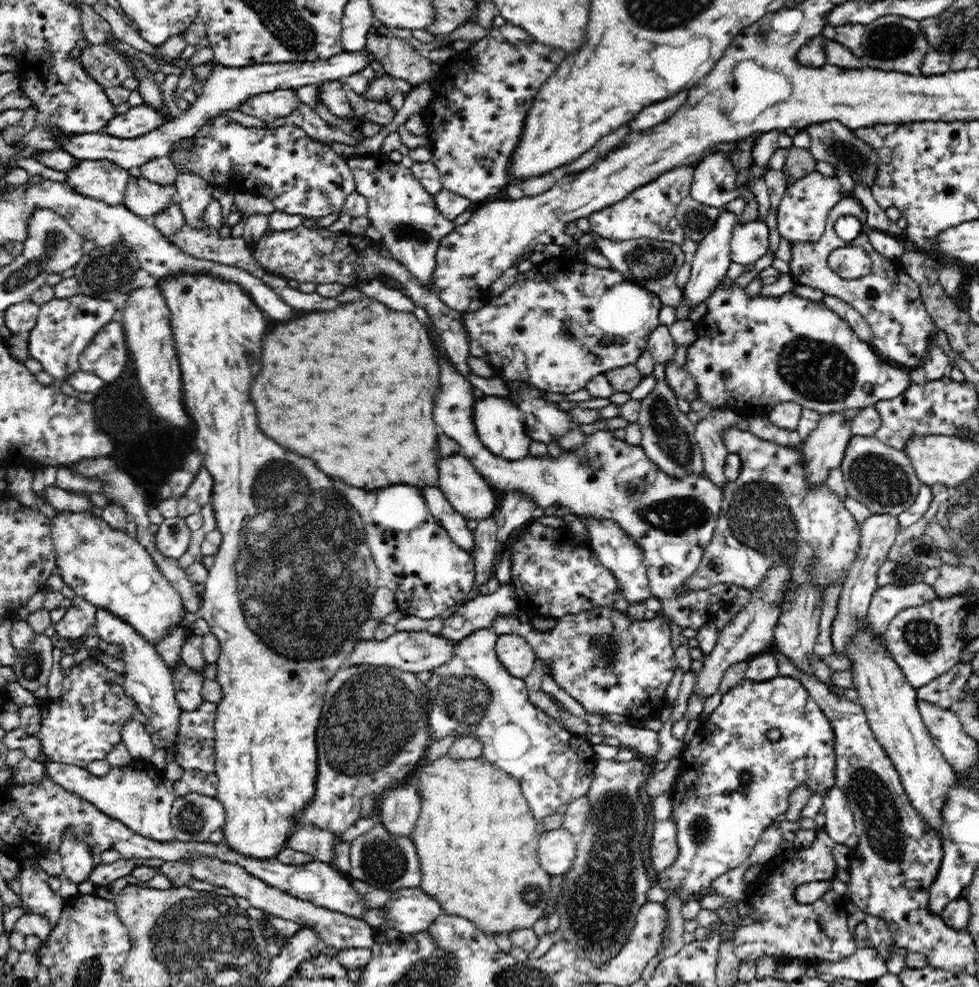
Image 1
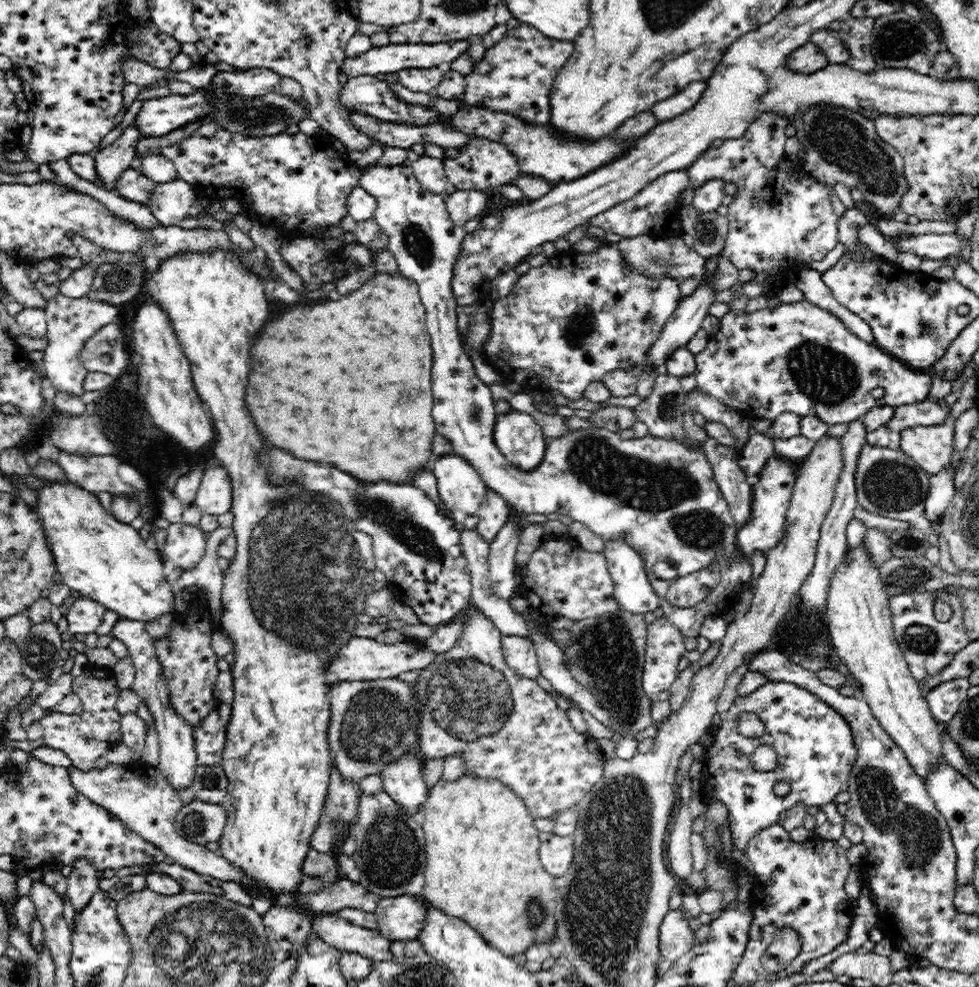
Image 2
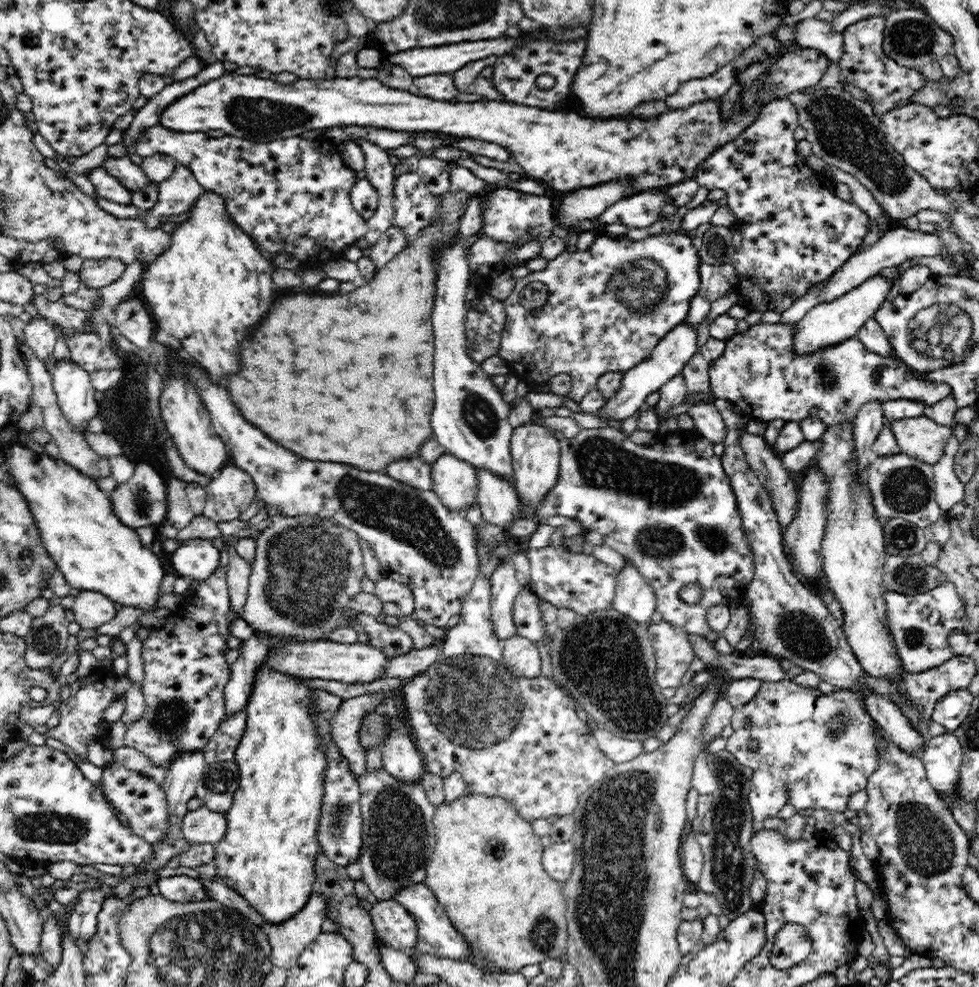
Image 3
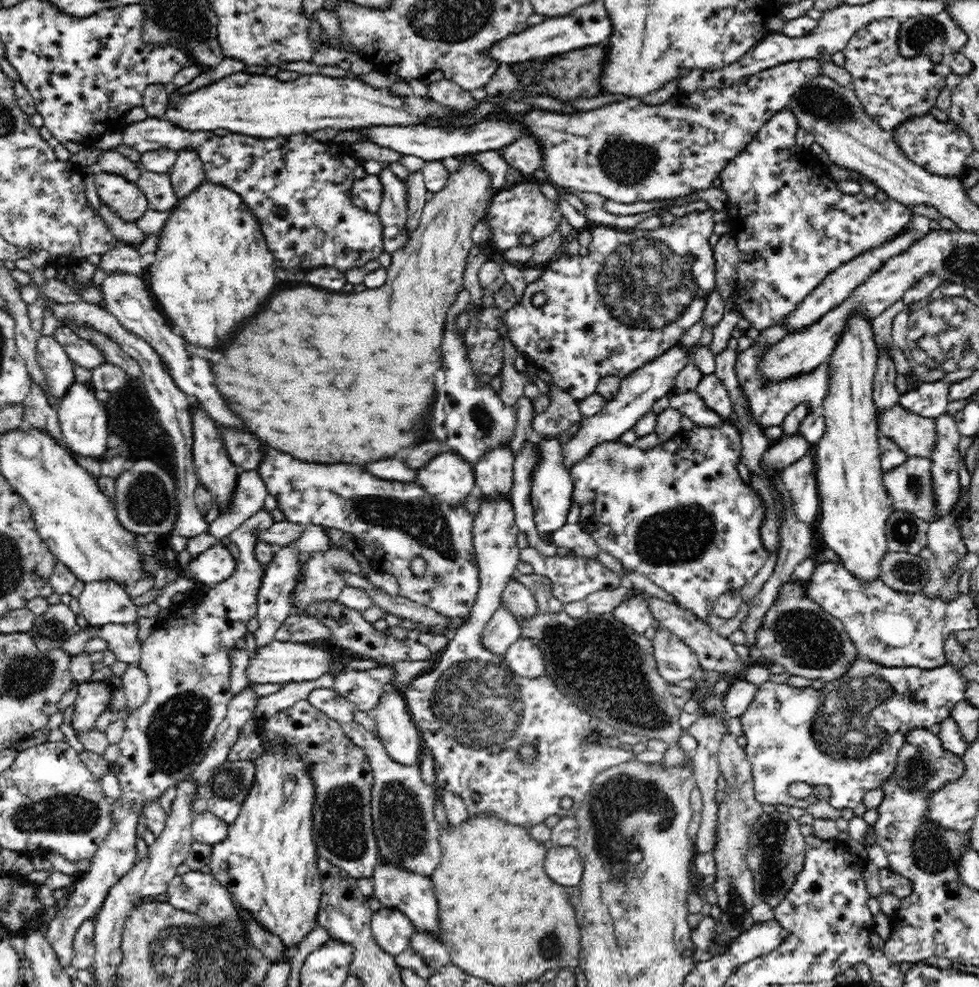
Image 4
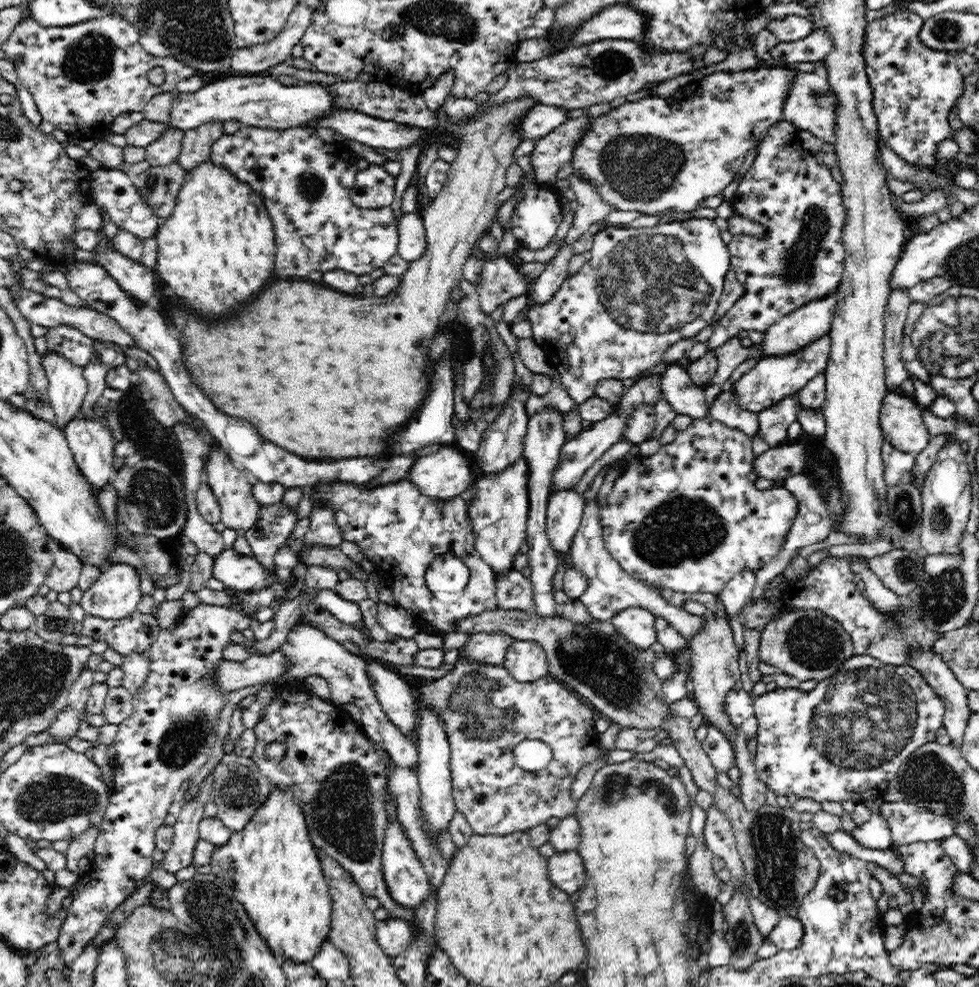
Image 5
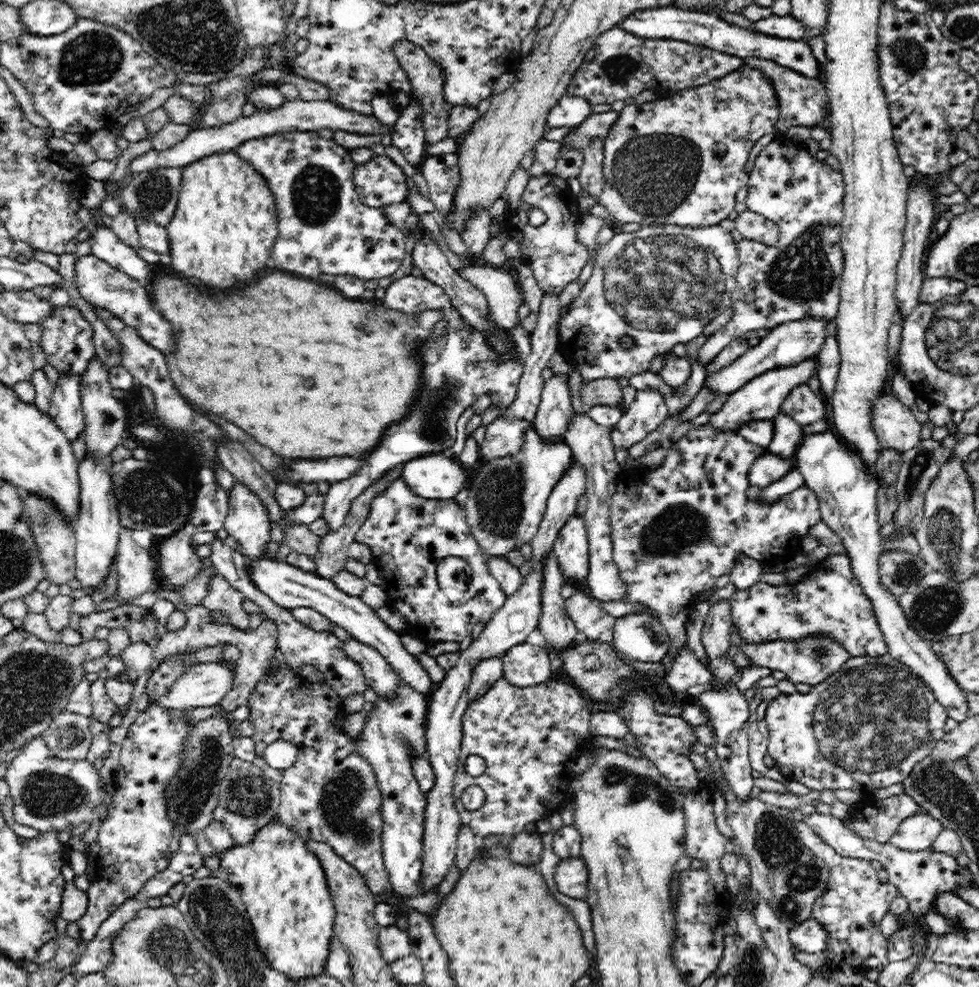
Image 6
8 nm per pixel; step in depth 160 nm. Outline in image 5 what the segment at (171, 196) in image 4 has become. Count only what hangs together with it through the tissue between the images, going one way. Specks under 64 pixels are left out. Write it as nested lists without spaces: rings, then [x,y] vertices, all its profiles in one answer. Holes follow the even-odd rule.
[[[174,161],[164,166],[150,166],[131,181],[154,213],[165,219],[174,211],[185,176],[186,171]]]

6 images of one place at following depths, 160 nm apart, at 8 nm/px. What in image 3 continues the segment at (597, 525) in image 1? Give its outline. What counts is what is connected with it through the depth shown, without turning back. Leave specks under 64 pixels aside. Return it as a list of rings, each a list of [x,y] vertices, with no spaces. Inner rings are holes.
[[[626,561],[626,566],[618,572],[618,578],[612,609],[638,624],[650,624],[657,606],[652,586],[630,561]]]

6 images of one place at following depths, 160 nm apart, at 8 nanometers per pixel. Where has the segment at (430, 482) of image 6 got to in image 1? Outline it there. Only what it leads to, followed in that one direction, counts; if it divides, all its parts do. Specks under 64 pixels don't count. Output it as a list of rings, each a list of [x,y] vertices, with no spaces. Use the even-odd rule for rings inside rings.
[[[460,454],[442,460],[438,468],[438,485],[450,504],[467,520],[494,517],[496,496],[493,488],[476,467]]]

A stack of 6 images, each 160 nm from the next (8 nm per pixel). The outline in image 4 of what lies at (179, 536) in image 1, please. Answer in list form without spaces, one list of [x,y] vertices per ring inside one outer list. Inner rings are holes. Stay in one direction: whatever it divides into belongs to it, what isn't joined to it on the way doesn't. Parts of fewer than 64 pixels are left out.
[[[217,543],[206,552],[198,554],[188,562],[188,569],[198,579],[199,586],[209,587],[228,580],[236,574],[238,560],[235,560],[228,548],[222,543]]]

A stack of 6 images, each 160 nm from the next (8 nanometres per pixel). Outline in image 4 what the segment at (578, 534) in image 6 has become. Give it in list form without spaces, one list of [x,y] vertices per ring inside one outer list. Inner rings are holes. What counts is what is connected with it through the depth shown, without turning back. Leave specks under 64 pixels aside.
[[[557,437],[538,440],[539,445],[539,465],[535,466],[534,478],[531,480],[531,503],[534,513],[534,520],[538,532],[546,538],[554,533],[561,526],[566,524],[566,516],[570,506],[572,506],[573,490],[575,488],[571,479],[571,474],[564,465],[564,453],[562,453],[562,443]]]

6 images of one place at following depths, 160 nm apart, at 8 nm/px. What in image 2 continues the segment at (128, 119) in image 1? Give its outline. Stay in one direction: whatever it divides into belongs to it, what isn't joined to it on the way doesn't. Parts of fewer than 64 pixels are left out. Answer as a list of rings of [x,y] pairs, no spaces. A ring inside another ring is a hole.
[[[216,87],[194,90],[189,96],[171,94],[166,98],[152,98],[143,102],[142,109],[137,113],[134,125],[142,133],[142,137],[161,136],[174,130],[182,130],[184,126],[200,125],[200,122],[214,122],[216,125],[236,134],[247,134],[250,138],[275,137],[284,134],[292,124],[298,125],[302,118],[310,118],[308,103],[300,102],[269,91],[255,98],[244,98],[240,95],[216,95]]]

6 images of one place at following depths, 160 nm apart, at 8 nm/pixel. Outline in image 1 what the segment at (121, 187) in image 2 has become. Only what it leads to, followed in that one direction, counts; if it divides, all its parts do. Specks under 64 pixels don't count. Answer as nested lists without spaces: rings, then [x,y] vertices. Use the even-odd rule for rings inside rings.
[[[130,177],[123,205],[139,217],[156,216],[177,202],[177,191],[173,185],[161,185],[144,177]]]

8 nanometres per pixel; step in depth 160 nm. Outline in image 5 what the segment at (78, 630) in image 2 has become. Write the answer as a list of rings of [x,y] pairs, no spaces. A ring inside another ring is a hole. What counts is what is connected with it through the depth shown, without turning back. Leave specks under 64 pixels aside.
[[[117,563],[101,573],[98,581],[83,593],[79,603],[86,615],[103,620],[121,620],[137,612],[142,595],[135,567]]]

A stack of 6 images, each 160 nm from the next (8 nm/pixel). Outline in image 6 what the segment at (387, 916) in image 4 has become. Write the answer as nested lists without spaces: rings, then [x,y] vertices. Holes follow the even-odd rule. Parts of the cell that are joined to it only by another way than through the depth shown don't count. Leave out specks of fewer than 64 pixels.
[[[389,925],[379,930],[379,949],[384,960],[390,964],[400,959],[413,959],[411,938],[407,931]]]

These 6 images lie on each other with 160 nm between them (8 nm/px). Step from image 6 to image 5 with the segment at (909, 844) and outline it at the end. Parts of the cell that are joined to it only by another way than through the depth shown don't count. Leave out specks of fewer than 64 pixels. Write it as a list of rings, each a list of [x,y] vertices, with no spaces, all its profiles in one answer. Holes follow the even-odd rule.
[[[883,801],[879,814],[888,823],[890,842],[894,845],[942,840],[956,835],[953,818],[924,810],[914,803]]]

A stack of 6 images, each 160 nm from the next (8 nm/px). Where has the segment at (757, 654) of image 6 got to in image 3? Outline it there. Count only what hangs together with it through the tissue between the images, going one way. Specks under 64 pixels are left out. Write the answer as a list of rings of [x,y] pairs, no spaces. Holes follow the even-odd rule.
[[[716,398],[713,404],[726,426],[724,454],[719,459],[738,498],[739,515],[755,558],[755,577],[748,584],[745,596],[749,613],[758,621],[755,638],[761,646],[760,653],[779,660],[787,658],[792,664],[818,674],[822,681],[838,689],[857,692],[858,680],[865,673],[847,642],[842,623],[832,617],[816,591],[810,592],[802,582],[798,582],[800,578],[796,576],[784,550],[784,527],[779,524],[768,491],[750,468],[745,452],[740,448],[739,437],[742,431],[746,431],[749,419],[744,418],[744,414],[740,414],[740,410],[729,400]]]

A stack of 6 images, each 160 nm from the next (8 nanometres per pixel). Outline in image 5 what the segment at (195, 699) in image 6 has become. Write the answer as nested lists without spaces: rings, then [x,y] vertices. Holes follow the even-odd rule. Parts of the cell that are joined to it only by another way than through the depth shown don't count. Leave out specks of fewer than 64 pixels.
[[[278,649],[268,654],[251,654],[242,662],[222,658],[214,667],[217,684],[223,694],[229,694],[257,684],[278,684],[277,679],[282,677],[288,668],[288,659],[282,649]]]

